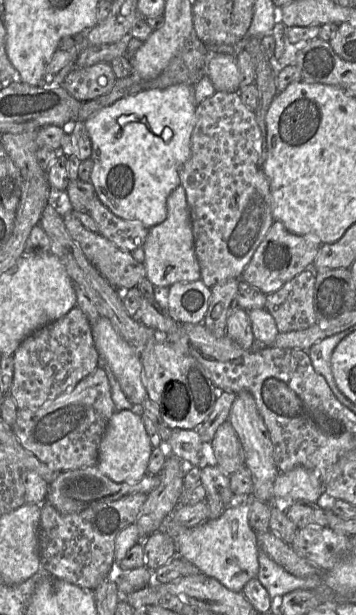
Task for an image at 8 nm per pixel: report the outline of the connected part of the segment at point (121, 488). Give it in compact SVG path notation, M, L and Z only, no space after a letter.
M97 465L58 473L52 483L49 484L46 501L61 514L79 513L85 510L95 501L115 501L124 496L143 493L149 494L159 485L158 475L147 473L137 483L116 483L100 472Z

